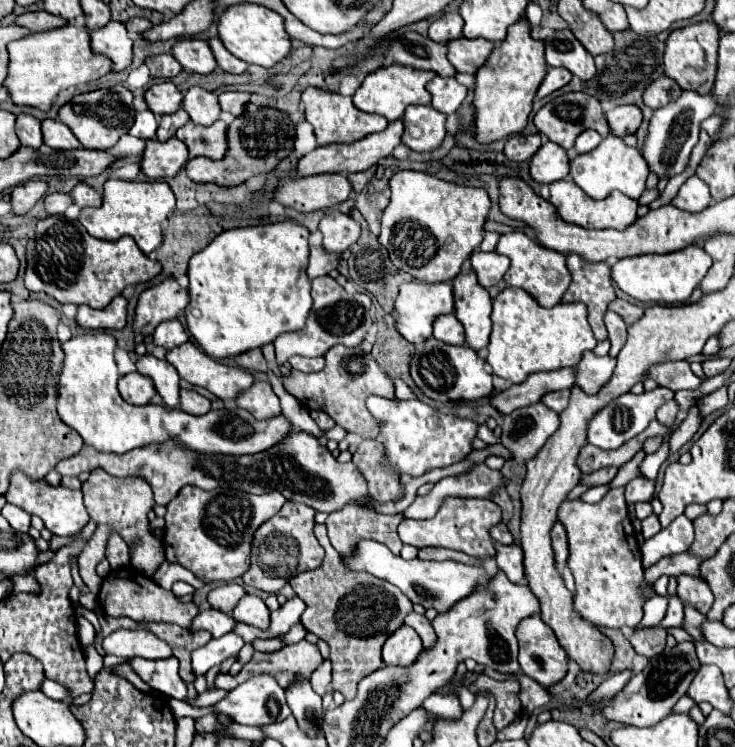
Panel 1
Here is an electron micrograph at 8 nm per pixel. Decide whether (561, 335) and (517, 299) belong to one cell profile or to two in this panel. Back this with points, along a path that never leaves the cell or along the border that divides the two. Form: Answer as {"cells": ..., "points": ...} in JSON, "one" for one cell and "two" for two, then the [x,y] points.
{"cells":"one","points":[[549,322]]}

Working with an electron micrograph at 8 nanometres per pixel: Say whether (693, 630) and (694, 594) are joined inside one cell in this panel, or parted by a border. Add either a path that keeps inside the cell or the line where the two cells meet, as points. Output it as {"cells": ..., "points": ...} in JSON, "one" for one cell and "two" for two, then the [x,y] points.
{"cells":"two","points":[[683,603],[691,604],[692,606],[694,606],[694,608],[696,608],[696,610],[699,610],[702,614],[704,614],[704,616],[706,616]]}

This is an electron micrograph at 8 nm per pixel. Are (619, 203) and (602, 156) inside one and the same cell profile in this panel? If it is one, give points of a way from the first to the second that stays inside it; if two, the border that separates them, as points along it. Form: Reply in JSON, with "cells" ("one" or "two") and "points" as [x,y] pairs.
{"cells":"two","points":[[568,178],[572,179],[582,188],[590,198],[604,200],[612,192],[620,191],[622,194],[626,194],[628,198],[637,201]]}

